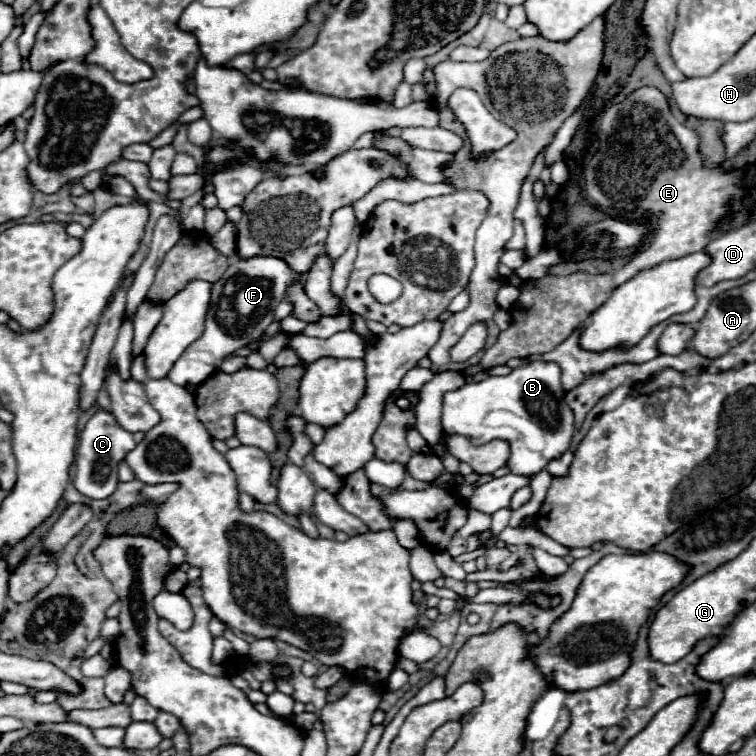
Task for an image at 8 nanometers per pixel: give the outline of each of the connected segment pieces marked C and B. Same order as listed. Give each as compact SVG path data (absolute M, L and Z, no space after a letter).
M100 408L96 410L96 414L90 418L90 422L86 424L78 448L76 448L76 476L74 476L74 486L90 496L90 498L106 498L114 492L116 484L118 484L118 474L116 474L116 464L136 446L134 438L130 432L122 430L116 422L116 418Z
M536 360L512 370L508 376L488 376L480 382L466 382L462 388L446 392L442 400L442 428L444 434L466 436L474 446L502 438L510 444L508 466L514 474L532 476L546 468L546 464L570 448L574 434L574 414L564 402L564 388L560 384L560 366L554 362Z

